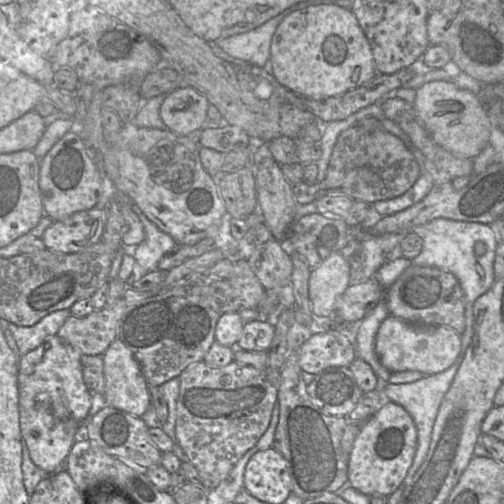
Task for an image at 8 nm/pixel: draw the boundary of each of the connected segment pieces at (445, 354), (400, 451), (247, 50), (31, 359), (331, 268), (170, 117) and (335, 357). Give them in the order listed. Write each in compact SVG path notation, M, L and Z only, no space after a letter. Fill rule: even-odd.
M389 315L377 332L375 351L380 363L390 371L419 371L433 375L454 364L461 351L461 335L450 326L410 324Z
M392 401L382 402L360 431L348 458L348 486L369 497L389 497L403 483L417 447L417 429L410 414Z
M306 2L296 3L263 24L249 31L218 39L215 44L229 56L263 67L268 72L270 43L277 25L288 14L305 7Z
M58 335L48 336L44 342L19 357L19 419L21 436L24 439L33 463L48 474L63 469L75 443L75 435L85 423L92 404L92 391L84 382L82 354L64 342Z
M341 252L332 253L311 270L308 292L312 313L333 316L337 302L350 285L351 264Z
M180 86L161 95L164 99L158 112L167 130L187 136L202 127L209 102L196 89Z
M342 332L314 333L298 351L301 369L318 374L328 367L350 367L357 358L354 344Z

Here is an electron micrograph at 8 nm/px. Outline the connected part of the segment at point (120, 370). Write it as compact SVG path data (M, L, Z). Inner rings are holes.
M115 339L103 355L107 405L141 417L151 404L148 384L132 352Z

